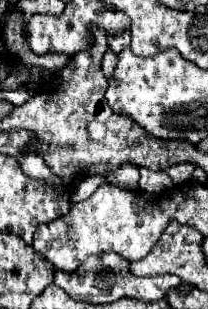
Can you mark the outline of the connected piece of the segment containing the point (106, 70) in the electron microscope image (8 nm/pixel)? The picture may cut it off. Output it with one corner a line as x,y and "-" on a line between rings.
108,48
108,50
105,52
103,56
102,65
101,65
103,74
107,79
113,73
113,70
115,69
117,61
118,61
117,55
110,48

